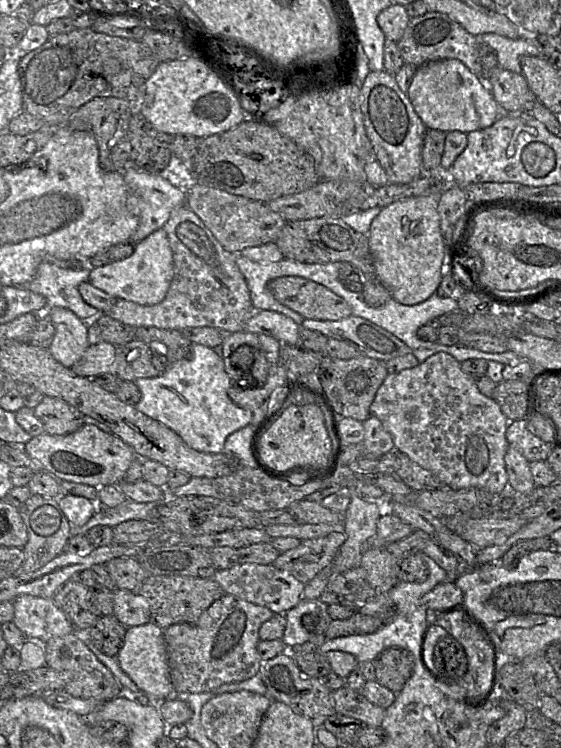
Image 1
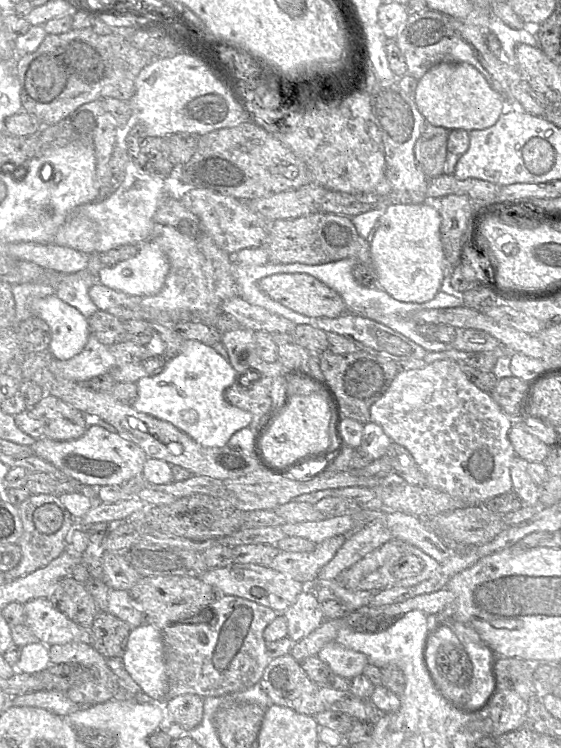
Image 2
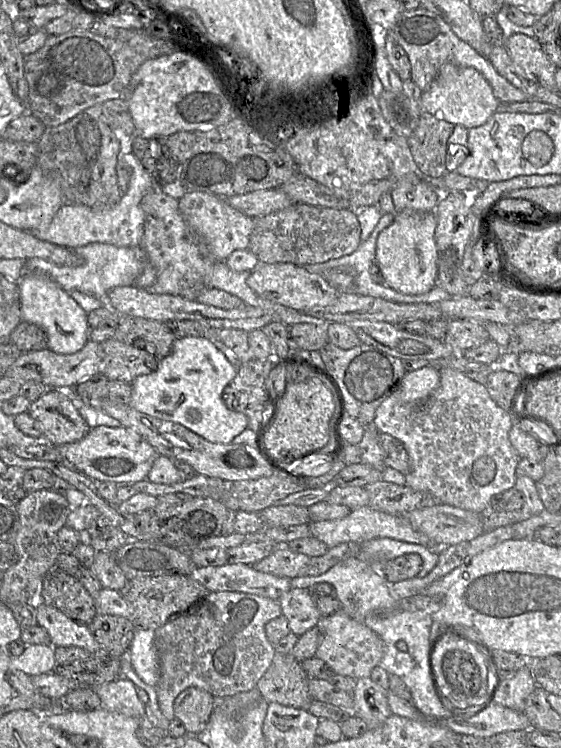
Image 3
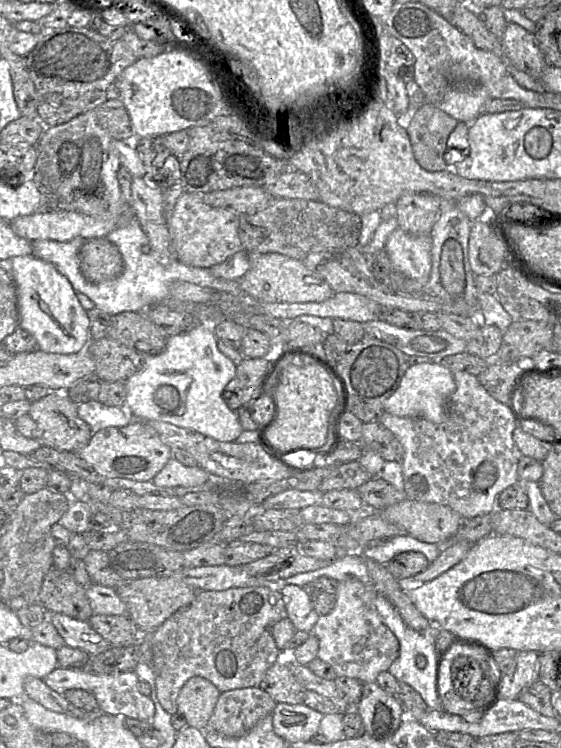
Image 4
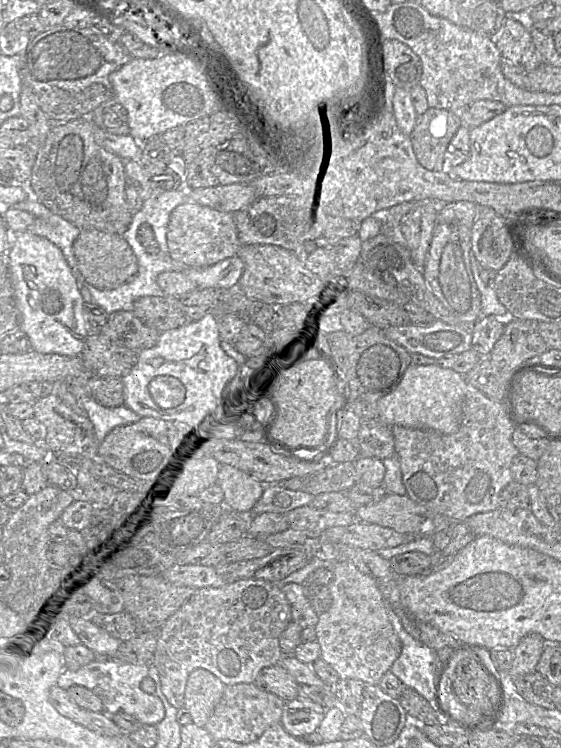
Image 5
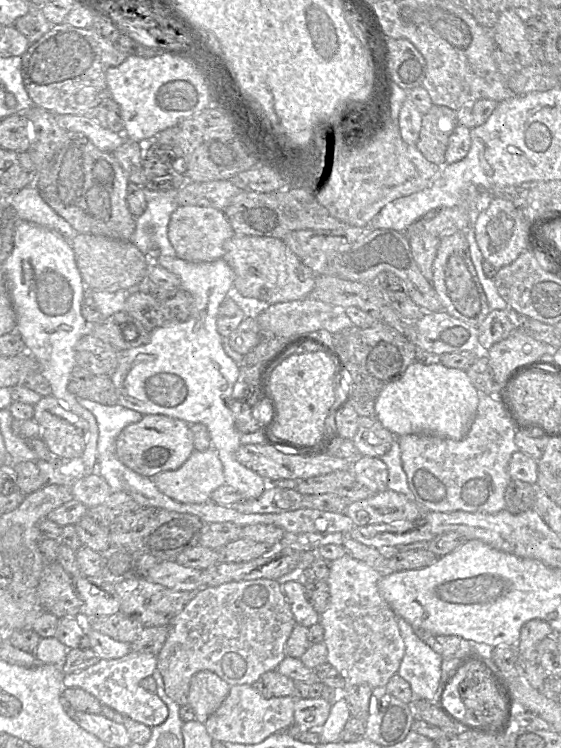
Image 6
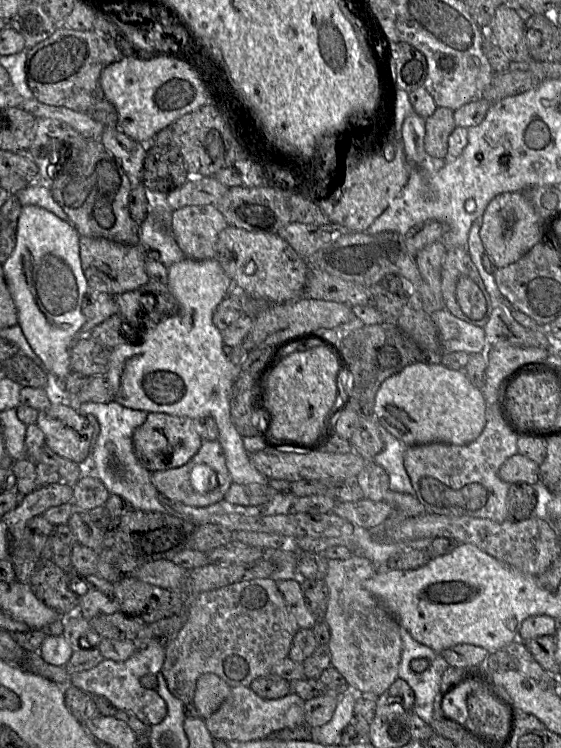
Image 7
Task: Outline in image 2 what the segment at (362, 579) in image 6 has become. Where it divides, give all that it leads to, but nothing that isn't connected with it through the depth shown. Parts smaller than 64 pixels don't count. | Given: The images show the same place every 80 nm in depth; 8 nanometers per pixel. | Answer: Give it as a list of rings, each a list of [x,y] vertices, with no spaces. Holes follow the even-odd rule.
[[[336,641],[325,645],[317,656],[329,665],[334,674],[350,680],[363,674],[369,663],[365,654],[348,649]]]

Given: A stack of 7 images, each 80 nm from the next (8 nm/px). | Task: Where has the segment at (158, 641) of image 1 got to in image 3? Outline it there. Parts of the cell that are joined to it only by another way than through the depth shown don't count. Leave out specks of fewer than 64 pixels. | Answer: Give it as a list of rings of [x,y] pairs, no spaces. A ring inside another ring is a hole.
[[[137,629],[129,648],[133,669],[146,684],[155,687],[159,680],[159,661],[153,629]]]

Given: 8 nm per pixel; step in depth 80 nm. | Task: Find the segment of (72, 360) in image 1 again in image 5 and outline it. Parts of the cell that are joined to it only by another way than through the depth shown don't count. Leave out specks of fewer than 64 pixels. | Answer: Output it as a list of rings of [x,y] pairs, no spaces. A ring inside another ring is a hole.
[[[29,230],[13,234],[12,244],[4,255],[10,272],[11,283],[19,315],[19,328],[29,339],[31,350],[42,354],[79,356],[89,335],[89,327],[83,314],[83,300],[79,285],[62,251],[48,239]]]

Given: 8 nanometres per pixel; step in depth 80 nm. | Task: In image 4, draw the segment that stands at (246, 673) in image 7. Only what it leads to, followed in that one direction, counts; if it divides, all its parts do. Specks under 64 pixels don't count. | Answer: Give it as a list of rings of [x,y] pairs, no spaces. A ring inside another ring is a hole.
[[[279,586],[201,591],[190,604],[176,611],[150,635],[151,666],[161,706],[170,715],[177,713],[178,695],[186,682],[194,676],[209,680],[221,693],[260,687],[268,669],[284,658],[271,634],[271,627],[284,618],[287,618],[287,612]]]

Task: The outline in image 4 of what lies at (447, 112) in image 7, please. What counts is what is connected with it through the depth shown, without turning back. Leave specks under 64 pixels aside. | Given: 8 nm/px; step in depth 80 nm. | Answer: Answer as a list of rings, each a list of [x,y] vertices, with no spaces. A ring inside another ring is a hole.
[[[428,102],[413,110],[407,132],[414,157],[423,169],[431,172],[447,170],[444,160],[447,140],[458,122]]]

